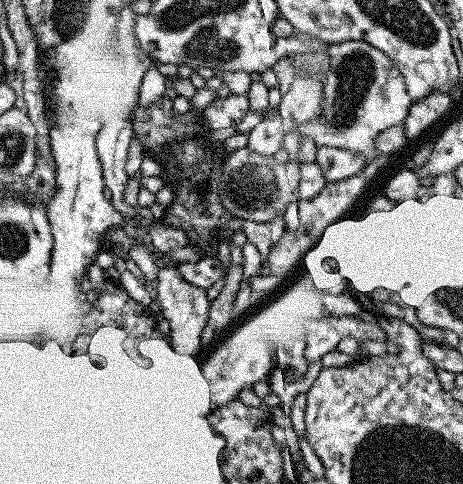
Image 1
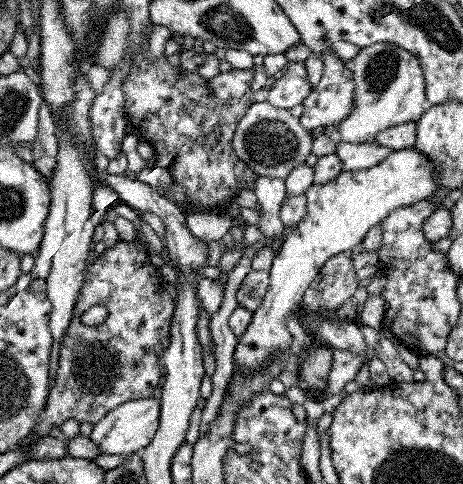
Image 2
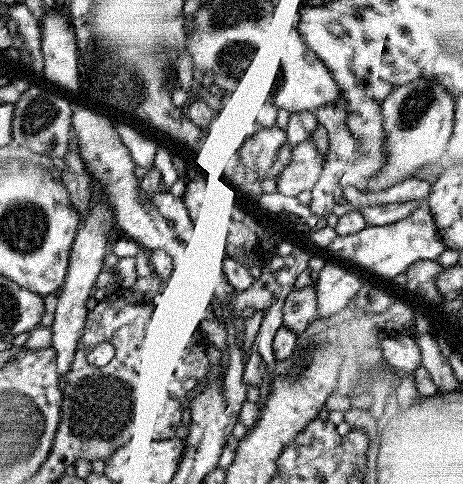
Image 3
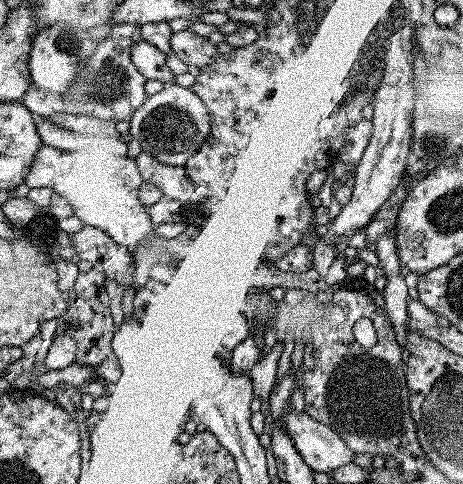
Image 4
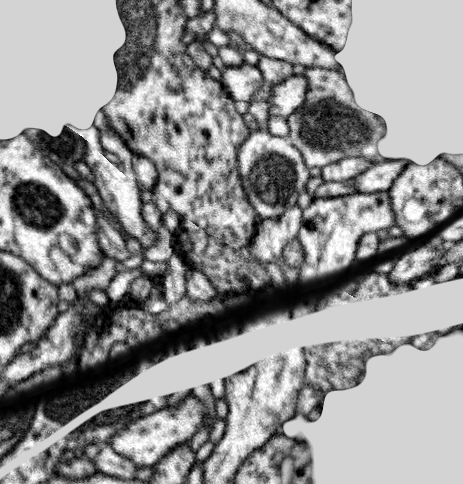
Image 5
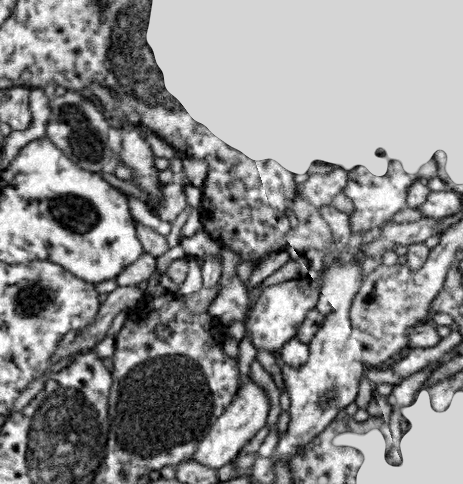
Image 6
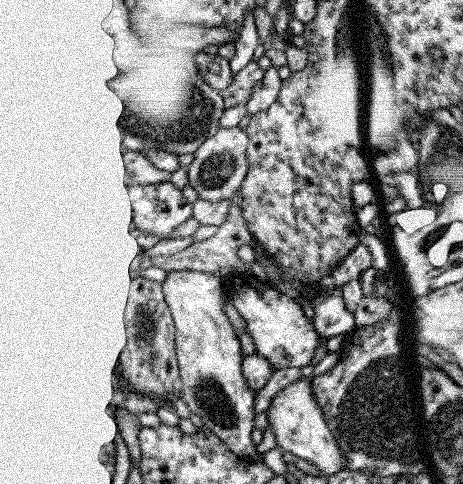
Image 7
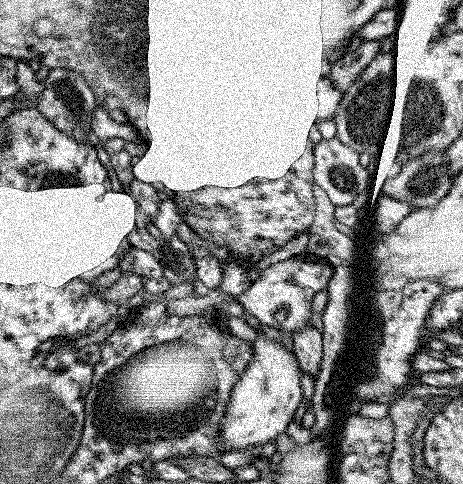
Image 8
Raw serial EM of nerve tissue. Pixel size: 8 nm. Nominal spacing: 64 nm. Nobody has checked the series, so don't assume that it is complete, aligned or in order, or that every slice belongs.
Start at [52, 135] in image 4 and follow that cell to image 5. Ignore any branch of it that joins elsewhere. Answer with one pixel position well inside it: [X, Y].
[379, 177]

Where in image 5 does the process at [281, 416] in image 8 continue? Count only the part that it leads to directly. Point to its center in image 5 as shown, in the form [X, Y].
[142, 444]

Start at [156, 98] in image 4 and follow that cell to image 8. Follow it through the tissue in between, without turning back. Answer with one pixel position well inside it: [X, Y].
[338, 173]

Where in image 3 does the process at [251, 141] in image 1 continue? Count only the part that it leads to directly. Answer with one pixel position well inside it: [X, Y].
[306, 165]

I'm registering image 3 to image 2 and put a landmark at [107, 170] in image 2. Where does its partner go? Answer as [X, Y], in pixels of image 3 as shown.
[141, 184]

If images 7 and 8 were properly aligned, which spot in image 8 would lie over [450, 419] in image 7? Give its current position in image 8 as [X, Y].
[47, 396]

